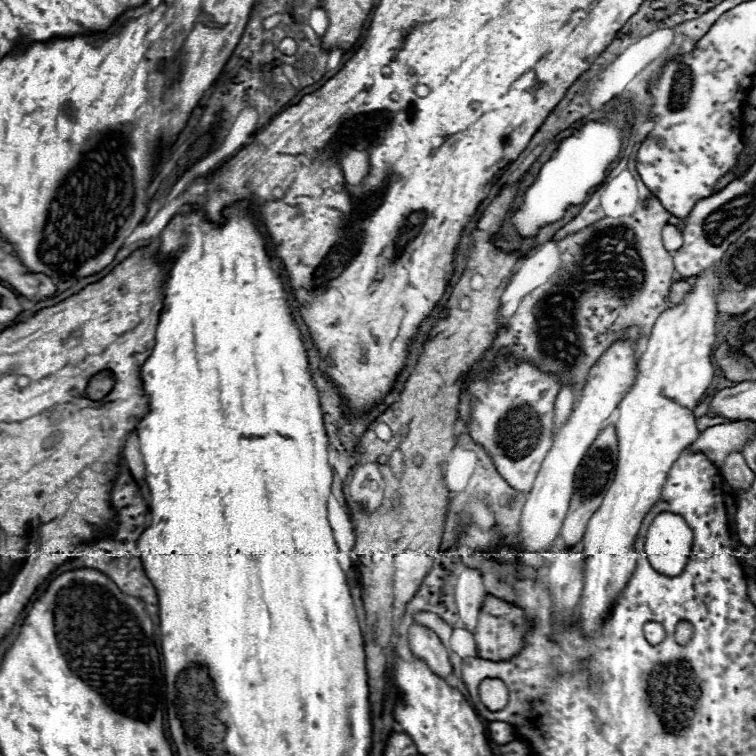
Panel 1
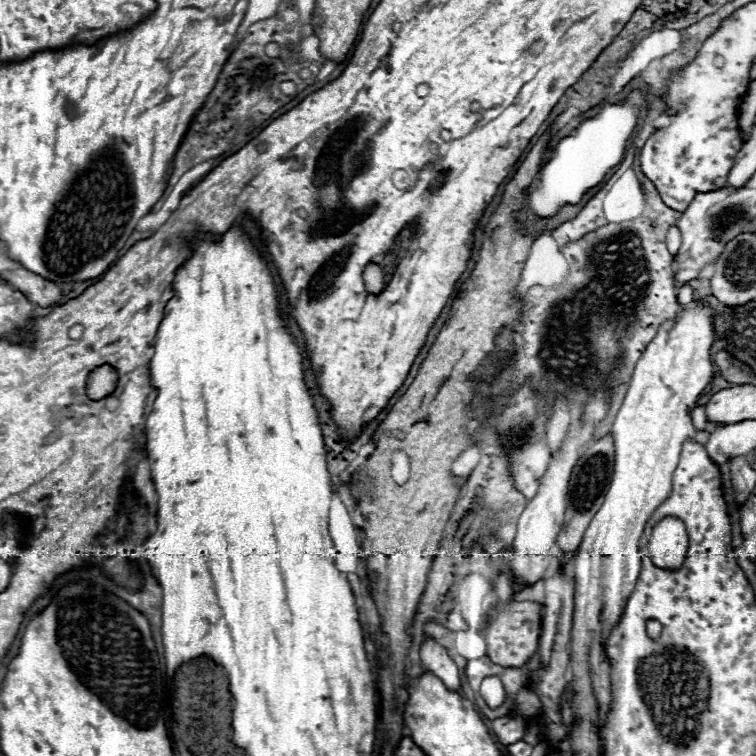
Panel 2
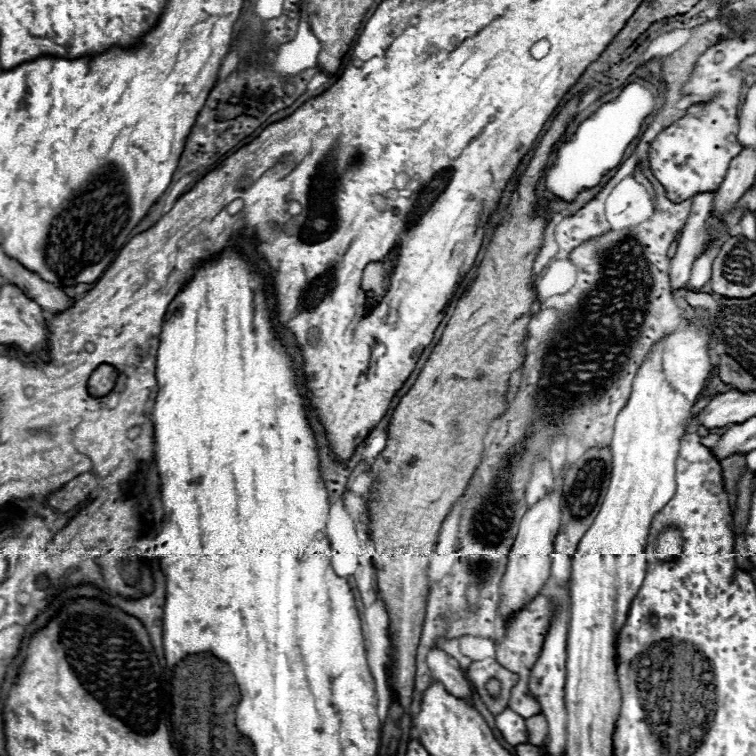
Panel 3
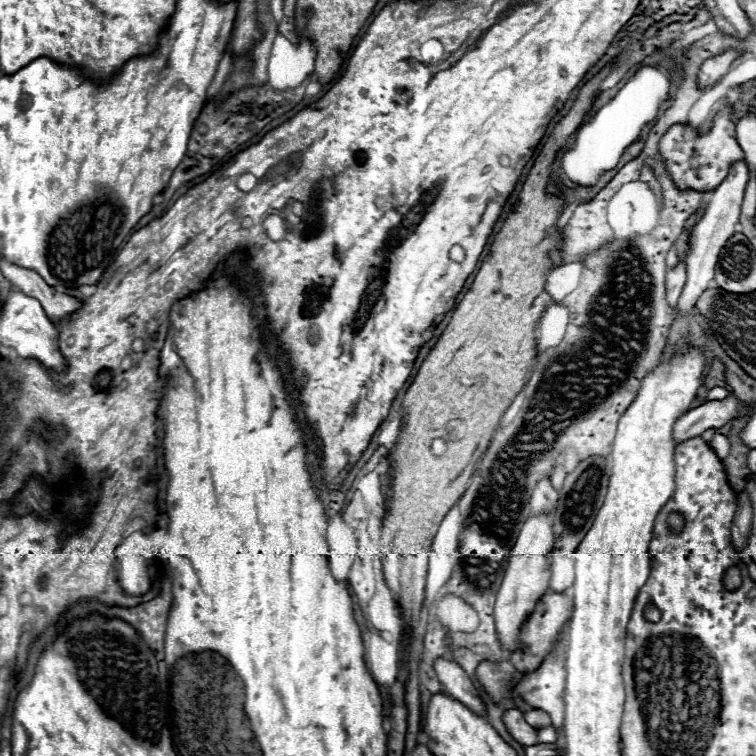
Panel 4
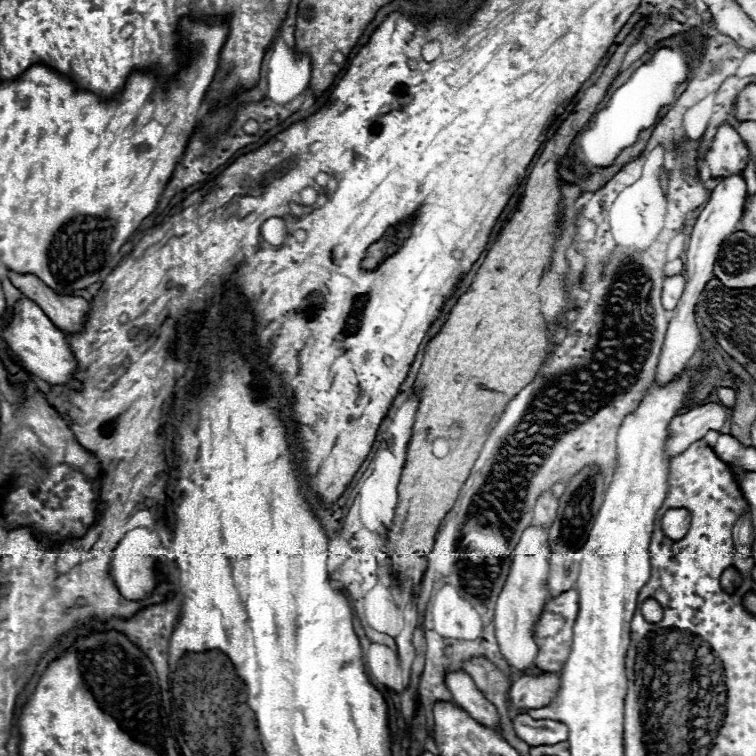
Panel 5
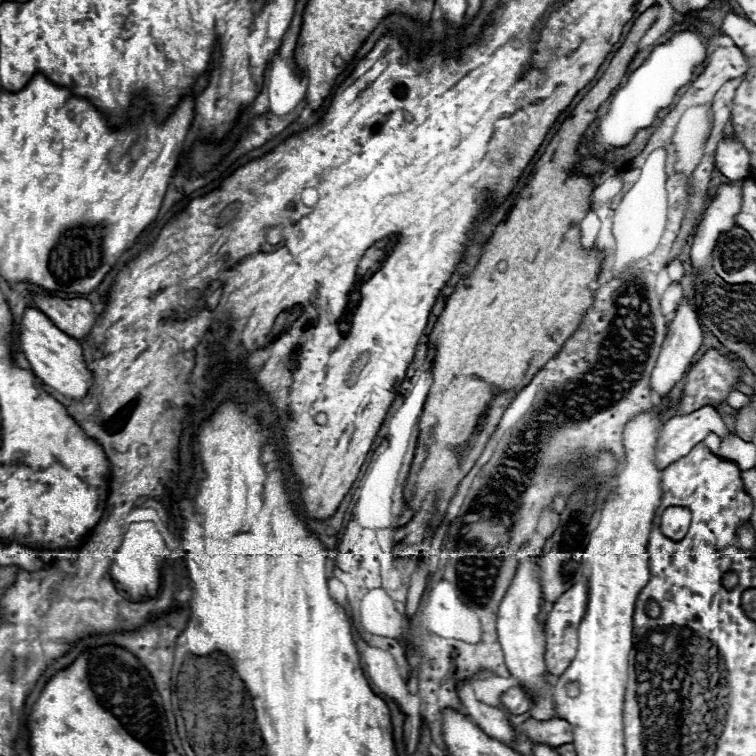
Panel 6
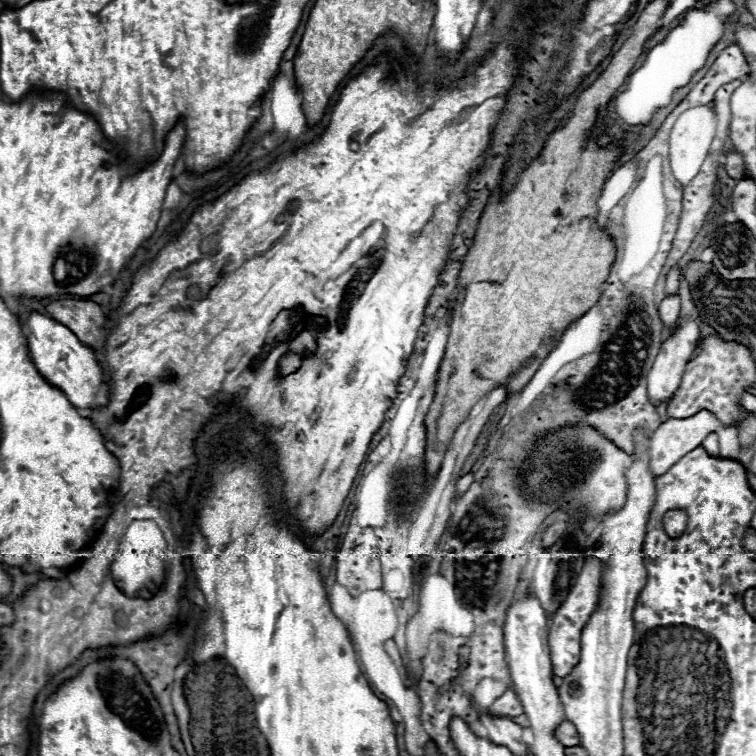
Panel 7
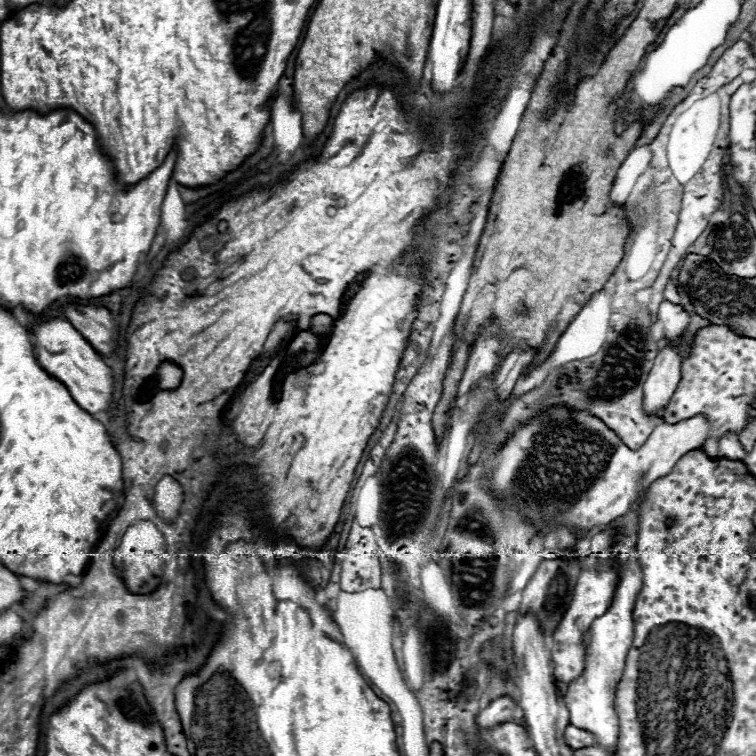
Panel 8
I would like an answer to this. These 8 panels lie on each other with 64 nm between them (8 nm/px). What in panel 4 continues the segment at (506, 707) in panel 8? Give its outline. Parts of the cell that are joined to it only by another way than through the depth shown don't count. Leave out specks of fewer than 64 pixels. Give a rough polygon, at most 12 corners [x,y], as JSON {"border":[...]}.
{"border":[[566,634],[516,692],[532,708],[564,720]]}

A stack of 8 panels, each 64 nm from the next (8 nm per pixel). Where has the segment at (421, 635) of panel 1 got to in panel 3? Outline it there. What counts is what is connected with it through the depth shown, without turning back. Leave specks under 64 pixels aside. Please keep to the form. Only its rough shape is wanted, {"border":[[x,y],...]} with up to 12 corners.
{"border":[[444,650],[428,652],[426,662],[434,680],[446,692],[472,700],[464,670]]}

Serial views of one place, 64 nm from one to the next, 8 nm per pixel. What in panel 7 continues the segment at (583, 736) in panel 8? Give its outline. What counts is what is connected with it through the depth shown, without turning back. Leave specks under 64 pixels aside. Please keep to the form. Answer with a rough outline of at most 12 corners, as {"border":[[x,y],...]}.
{"border":[[566,720],[556,728],[564,746],[578,746],[578,730]]}

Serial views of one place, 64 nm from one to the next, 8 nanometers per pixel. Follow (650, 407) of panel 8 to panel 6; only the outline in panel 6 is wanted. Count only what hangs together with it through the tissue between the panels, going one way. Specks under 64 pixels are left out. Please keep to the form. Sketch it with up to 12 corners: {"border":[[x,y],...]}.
{"border":[[680,302],[656,366],[652,394],[664,398],[684,378],[702,328]]}

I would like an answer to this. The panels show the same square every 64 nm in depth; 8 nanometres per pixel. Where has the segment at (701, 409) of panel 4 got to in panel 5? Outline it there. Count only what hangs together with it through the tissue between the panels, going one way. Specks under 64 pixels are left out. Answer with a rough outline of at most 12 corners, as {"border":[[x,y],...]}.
{"border":[[696,406],[668,424],[666,458],[682,454],[708,430],[720,432],[724,408]]}

